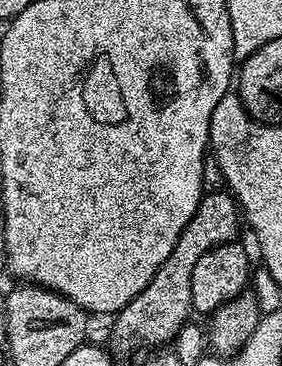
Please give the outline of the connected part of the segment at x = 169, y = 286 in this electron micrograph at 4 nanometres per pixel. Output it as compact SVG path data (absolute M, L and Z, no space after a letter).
M228 192L206 193L202 196L195 215L191 215L183 235L179 235L179 243L175 243L171 255L167 255L167 259L163 259L163 267L159 267L159 271L155 271L153 281L147 283L147 287L143 287L143 291L139 295L135 295L135 299L131 299L131 303L127 303L127 307L123 307L121 312L116 314L114 321L117 322L113 325L113 337L117 340L119 348L137 349L140 347L141 341L146 341L149 345L157 345L153 347L161 347L164 346L161 345L164 341L169 343L174 340L181 326L188 322L191 317L189 315L189 313L191 314L189 288L191 287L191 271L195 271L195 263L199 263L200 256L211 251L211 247L226 245L227 242L238 236L236 234L237 217L239 221L239 206Z

